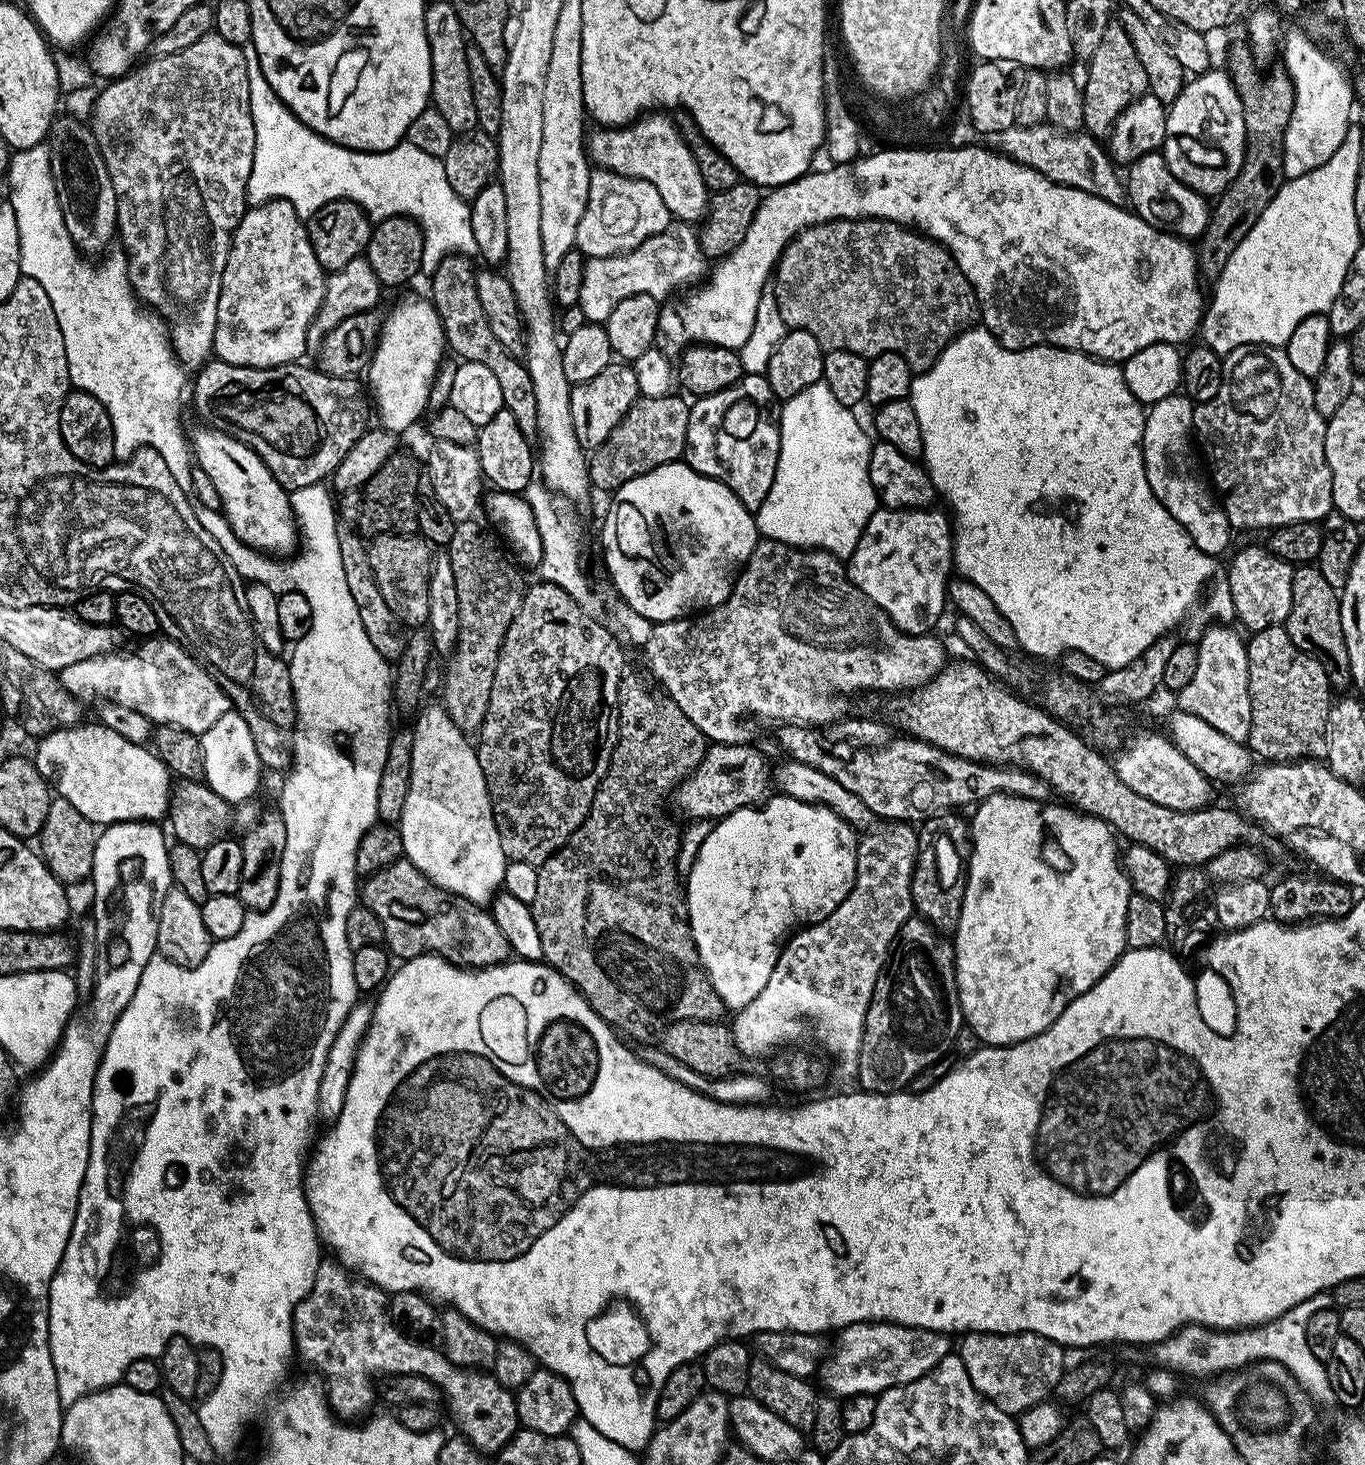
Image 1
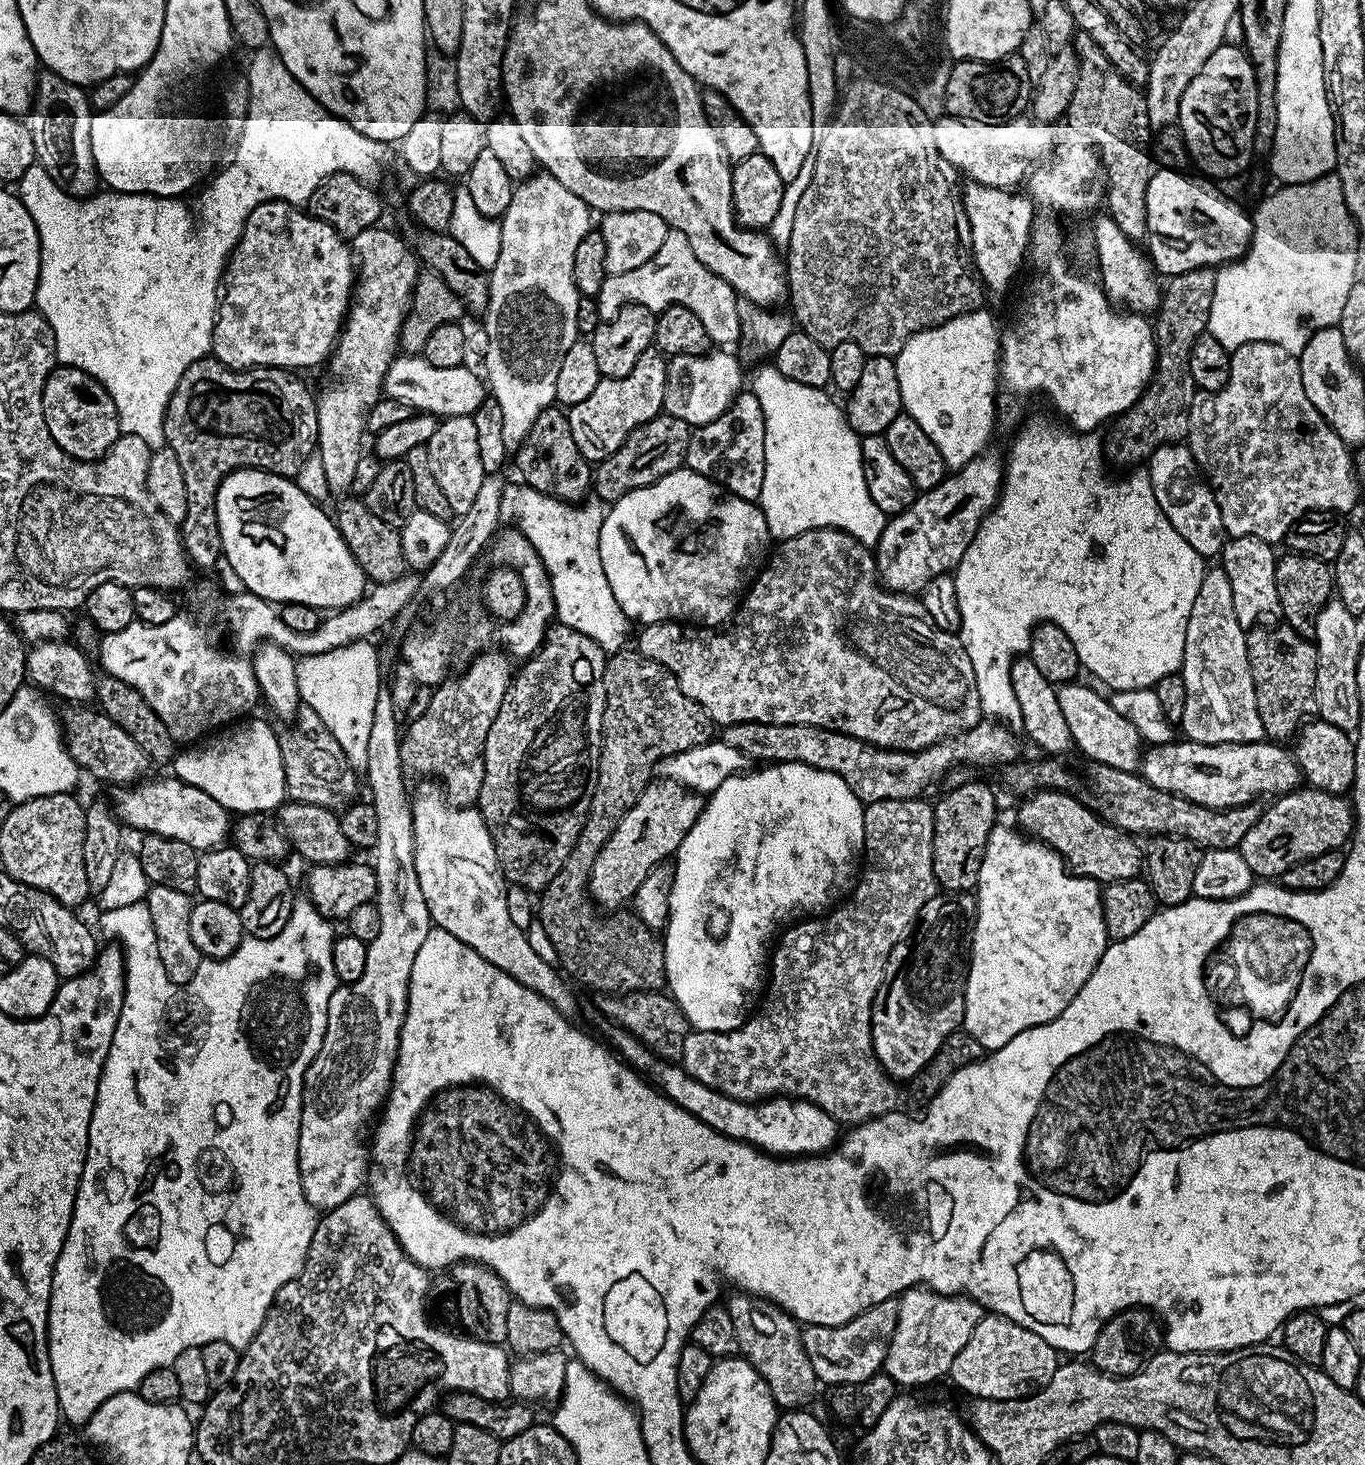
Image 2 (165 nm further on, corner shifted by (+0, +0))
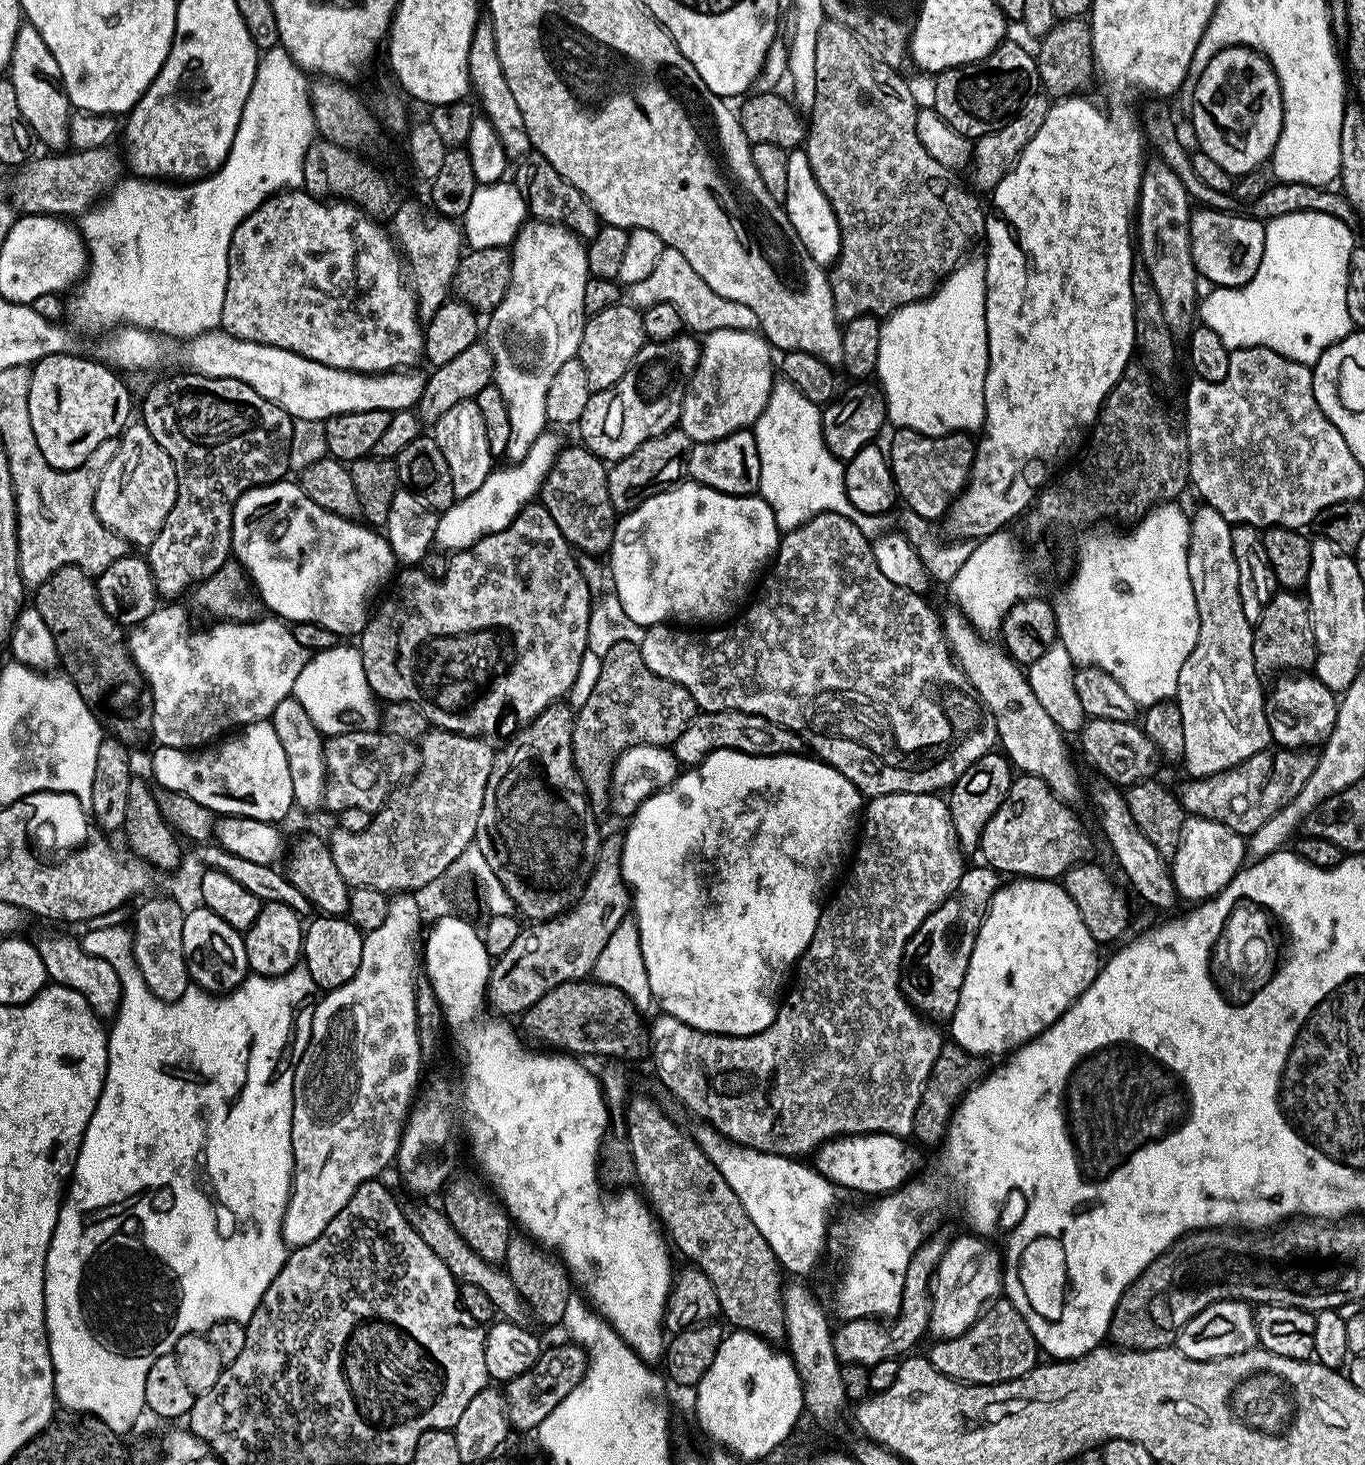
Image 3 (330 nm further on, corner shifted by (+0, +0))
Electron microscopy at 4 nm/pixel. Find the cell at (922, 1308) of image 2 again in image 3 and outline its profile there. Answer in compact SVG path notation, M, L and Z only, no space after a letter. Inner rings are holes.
M967 1234L960 1236L949 1243L947 1251L940 1265L936 1267L936 1275L932 1277L932 1305L930 1306L930 1322L928 1323L928 1336L933 1341L958 1338L958 1334L966 1334L970 1326L1001 1295L1004 1286L1004 1262L1002 1252L991 1244L991 1239L980 1234Z

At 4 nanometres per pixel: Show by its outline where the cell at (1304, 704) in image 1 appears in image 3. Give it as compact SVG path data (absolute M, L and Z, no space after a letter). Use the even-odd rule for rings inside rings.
M1280 590L1272 595L1262 610L1252 634L1254 666L1261 677L1275 677L1293 670L1308 670L1316 663L1316 639L1308 610L1308 601L1299 591ZM1276 672L1276 673L1275 673Z

